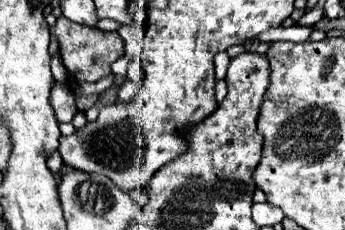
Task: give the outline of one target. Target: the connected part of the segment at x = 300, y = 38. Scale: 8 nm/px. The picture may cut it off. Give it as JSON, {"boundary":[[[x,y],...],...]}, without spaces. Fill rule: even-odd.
{"boundary":[[[279,26],[260,33],[257,38],[260,42],[273,43],[276,41],[304,42],[312,34],[312,26],[304,28],[285,28]]]}

